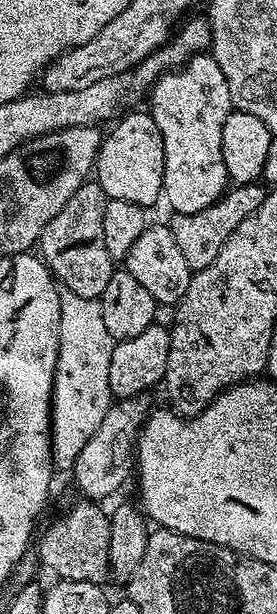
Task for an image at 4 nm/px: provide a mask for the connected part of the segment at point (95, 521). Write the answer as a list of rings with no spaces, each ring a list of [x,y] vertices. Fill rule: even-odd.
[[[86,499],[80,500],[80,505],[75,505],[67,514],[63,521],[59,521],[43,537],[43,542],[39,545],[37,552],[37,561],[40,566],[43,565],[60,581],[84,581],[94,585],[103,585],[108,580],[111,572],[109,563],[109,527],[111,519],[108,510],[102,504],[92,503]]]

